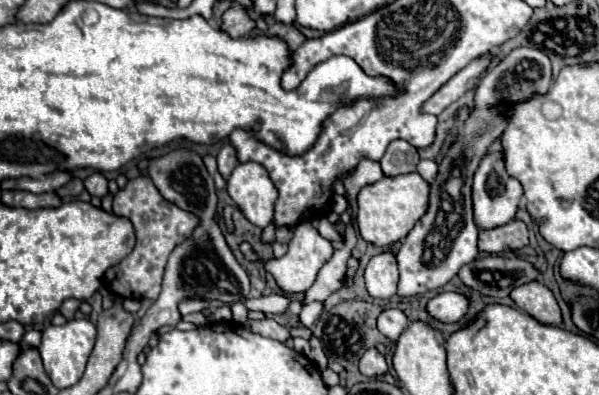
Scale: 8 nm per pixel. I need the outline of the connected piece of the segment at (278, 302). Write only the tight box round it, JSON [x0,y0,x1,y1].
[244,294,290,316]

